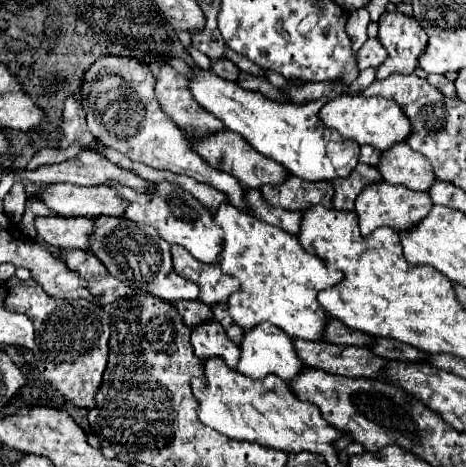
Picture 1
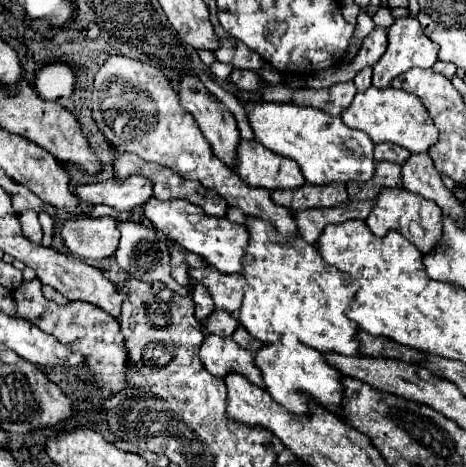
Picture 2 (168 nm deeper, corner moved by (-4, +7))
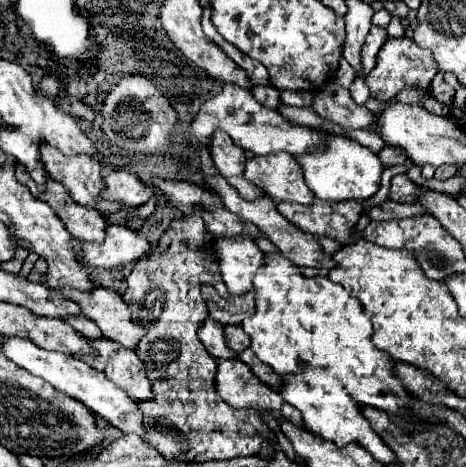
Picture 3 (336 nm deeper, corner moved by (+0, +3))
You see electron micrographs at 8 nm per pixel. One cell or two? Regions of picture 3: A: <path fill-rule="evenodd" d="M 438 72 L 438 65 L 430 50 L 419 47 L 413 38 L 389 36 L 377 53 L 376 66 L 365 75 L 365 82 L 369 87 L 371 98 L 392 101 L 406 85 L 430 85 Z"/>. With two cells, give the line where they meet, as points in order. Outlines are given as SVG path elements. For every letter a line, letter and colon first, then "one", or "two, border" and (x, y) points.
A: one

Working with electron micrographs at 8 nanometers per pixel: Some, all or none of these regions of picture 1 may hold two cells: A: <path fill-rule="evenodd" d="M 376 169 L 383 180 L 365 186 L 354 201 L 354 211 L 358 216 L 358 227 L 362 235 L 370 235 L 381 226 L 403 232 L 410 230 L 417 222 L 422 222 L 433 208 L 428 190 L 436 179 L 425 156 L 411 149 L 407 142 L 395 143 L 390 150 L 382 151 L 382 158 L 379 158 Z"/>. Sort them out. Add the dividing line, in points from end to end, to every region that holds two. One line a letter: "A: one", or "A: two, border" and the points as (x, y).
A: two, border (383, 180), (391, 184), (404, 185), (414, 190), (424, 190), (427, 192)

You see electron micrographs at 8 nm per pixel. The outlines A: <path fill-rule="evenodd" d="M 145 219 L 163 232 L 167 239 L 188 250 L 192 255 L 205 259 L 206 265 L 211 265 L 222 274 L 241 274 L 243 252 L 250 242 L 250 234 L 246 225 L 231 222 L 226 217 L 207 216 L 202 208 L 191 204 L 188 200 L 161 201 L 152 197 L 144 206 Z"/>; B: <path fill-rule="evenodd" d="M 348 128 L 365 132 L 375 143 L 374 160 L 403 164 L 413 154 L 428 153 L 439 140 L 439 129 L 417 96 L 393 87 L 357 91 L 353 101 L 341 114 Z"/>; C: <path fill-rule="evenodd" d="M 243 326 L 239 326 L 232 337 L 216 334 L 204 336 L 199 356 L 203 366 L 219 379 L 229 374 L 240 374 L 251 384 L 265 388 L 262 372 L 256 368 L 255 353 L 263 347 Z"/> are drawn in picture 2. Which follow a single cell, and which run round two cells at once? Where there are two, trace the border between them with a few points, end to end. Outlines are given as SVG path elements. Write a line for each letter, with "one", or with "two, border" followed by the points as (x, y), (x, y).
A: one
B: two, border (375, 144), (383, 141), (396, 143), (404, 147), (411, 154)
C: two, border (232, 336), (242, 347), (254, 353)

